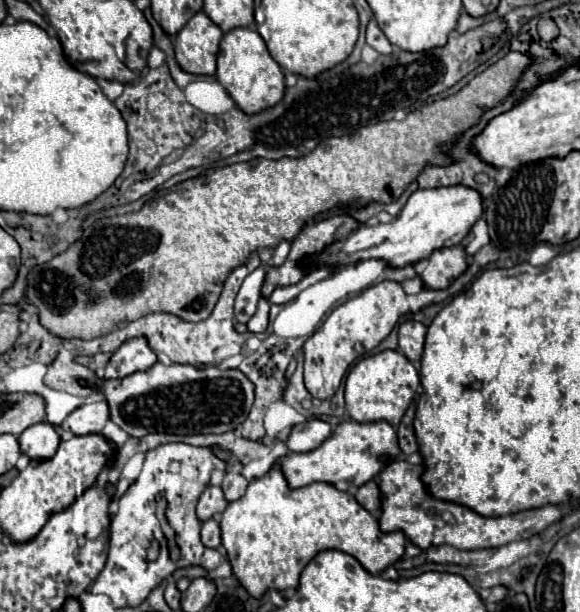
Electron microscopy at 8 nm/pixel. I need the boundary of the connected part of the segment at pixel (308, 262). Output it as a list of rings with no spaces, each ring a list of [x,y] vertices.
[[[439,187],[439,189],[419,189],[415,191],[397,219],[383,225],[361,225],[345,239],[339,239],[325,249],[321,249],[315,257],[303,257],[301,267],[305,273],[315,271],[317,267],[341,269],[355,265],[365,259],[383,259],[389,267],[405,267],[413,265],[419,259],[427,259],[435,249],[461,245],[463,237],[471,231],[471,225],[483,215],[481,195],[469,187]]]

